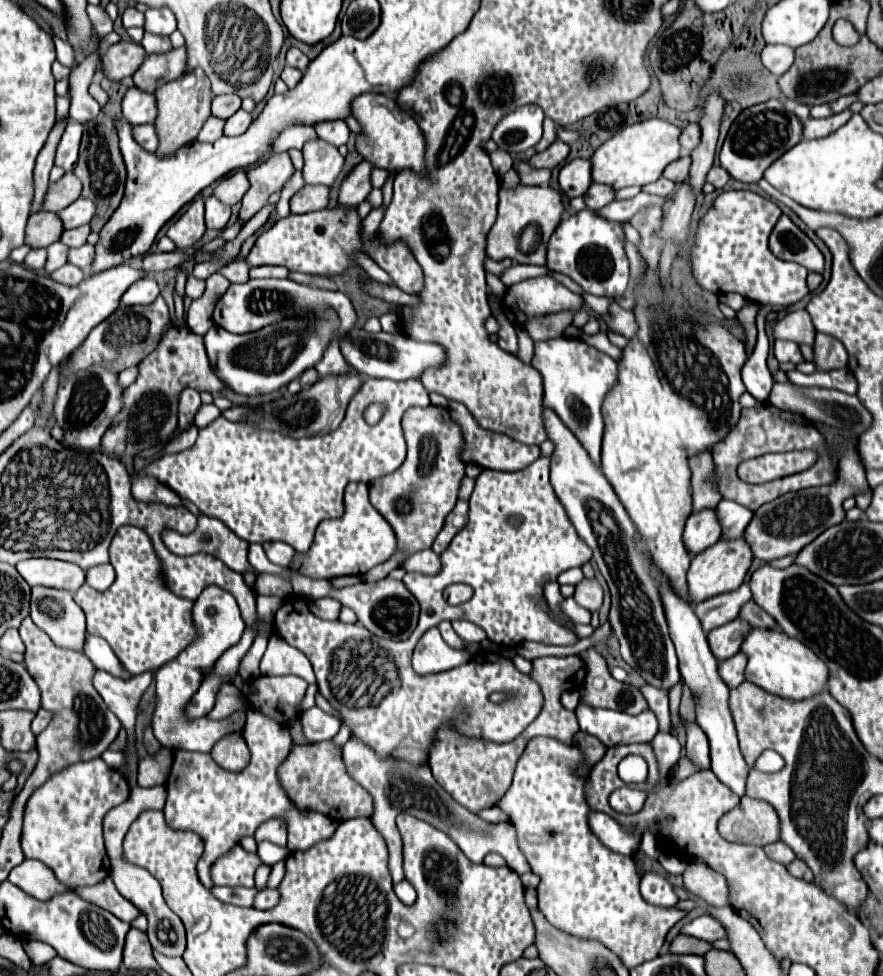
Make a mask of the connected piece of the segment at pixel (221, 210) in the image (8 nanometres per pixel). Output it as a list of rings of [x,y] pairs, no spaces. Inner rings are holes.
[[[211,196],[205,200],[205,224],[213,230],[223,230],[231,218],[231,206],[223,204],[219,198]]]

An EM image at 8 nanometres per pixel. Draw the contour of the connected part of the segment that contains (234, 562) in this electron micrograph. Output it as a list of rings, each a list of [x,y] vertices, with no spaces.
[[[199,516],[199,524],[191,536],[183,534],[163,534],[163,542],[173,554],[187,556],[195,552],[207,552],[221,562],[225,562],[231,570],[245,574],[255,572],[247,560],[249,544],[235,536],[223,522],[207,516]]]

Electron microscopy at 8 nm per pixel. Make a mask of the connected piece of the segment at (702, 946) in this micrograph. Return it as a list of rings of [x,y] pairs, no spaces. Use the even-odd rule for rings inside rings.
[[[679,934],[673,944],[671,944],[671,952],[673,954],[699,954],[705,956],[713,946],[709,942],[703,942],[699,938],[691,938],[685,934]]]

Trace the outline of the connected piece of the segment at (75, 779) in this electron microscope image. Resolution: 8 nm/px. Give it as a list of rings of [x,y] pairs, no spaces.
[[[95,758],[91,762],[79,762],[63,772],[57,772],[55,776],[51,776],[47,784],[43,784],[33,792],[33,796],[25,806],[23,838],[21,838],[25,858],[35,858],[47,864],[55,872],[57,880],[67,888],[83,888],[99,884],[109,876],[109,858],[103,844],[103,818],[111,808],[123,804],[127,798],[129,798],[127,778],[119,774],[119,770],[109,768],[101,758]]]

